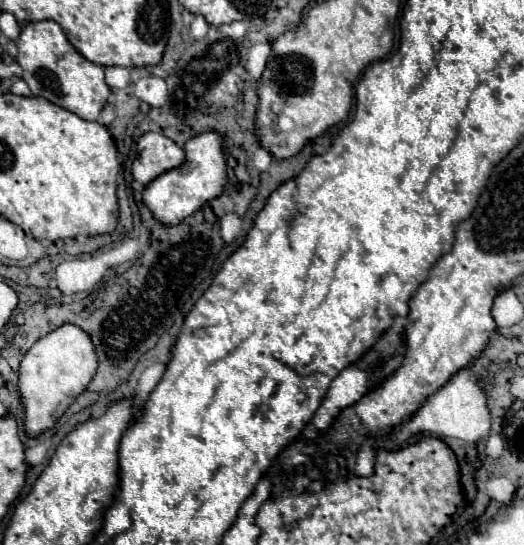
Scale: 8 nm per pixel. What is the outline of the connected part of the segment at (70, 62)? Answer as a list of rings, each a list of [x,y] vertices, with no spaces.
[[[54,21],[26,23],[16,41],[16,61],[24,69],[22,79],[32,89],[32,95],[44,97],[46,101],[64,107],[86,121],[96,121],[112,91],[104,79],[104,67],[84,59],[66,39],[62,27]]]

